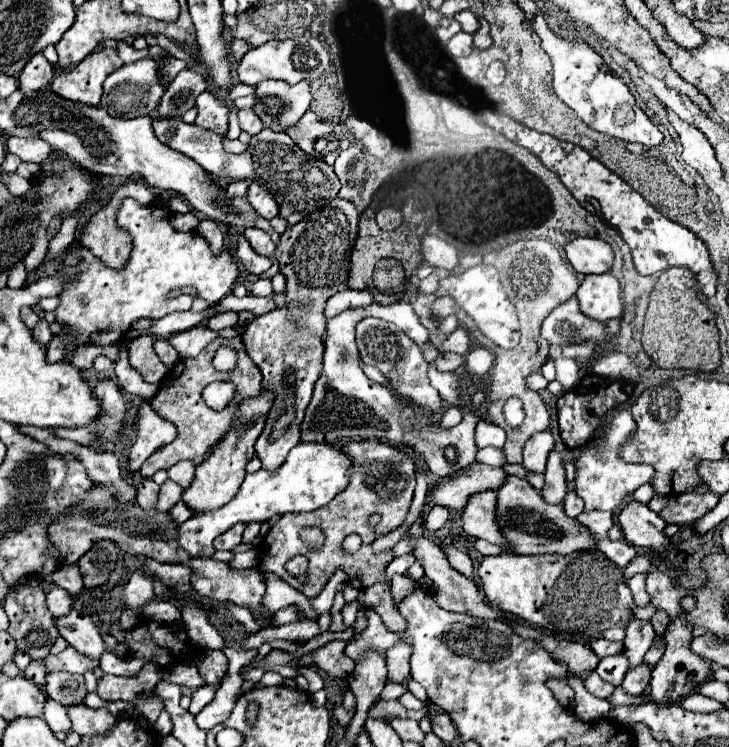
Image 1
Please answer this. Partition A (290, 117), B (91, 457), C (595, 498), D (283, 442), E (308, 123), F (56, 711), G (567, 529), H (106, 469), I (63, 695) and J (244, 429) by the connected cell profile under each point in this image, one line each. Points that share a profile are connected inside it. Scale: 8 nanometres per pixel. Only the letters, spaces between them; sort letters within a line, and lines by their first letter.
A
B H
C
D
E
F
G
I
J

